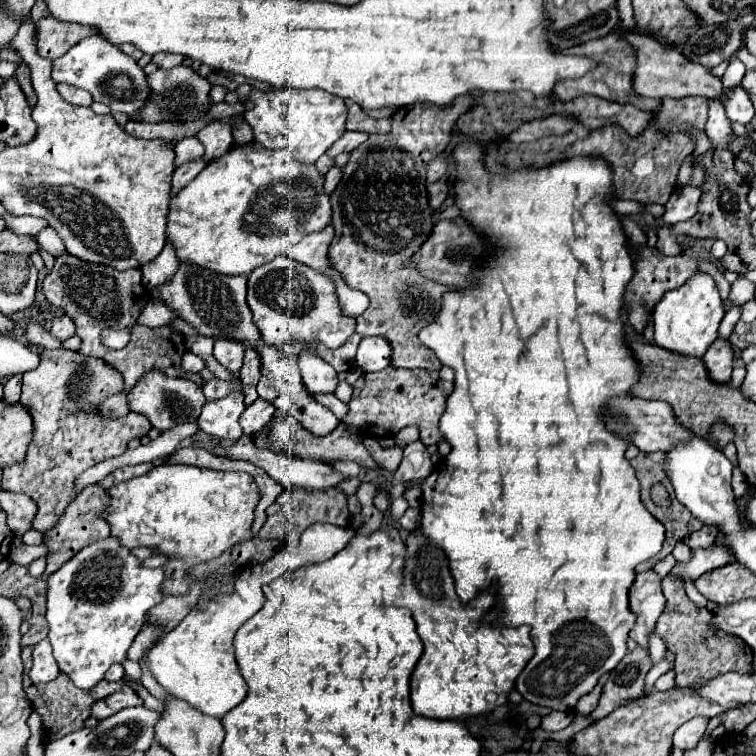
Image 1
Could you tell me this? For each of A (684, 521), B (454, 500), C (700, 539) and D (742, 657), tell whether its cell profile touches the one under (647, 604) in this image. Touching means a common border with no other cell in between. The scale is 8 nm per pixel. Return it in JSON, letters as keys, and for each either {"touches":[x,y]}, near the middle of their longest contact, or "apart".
{"A":{"touches":[643,571]},"B":{"touches":[629,605]},"C":"apart","D":{"touches":[665,603]}}

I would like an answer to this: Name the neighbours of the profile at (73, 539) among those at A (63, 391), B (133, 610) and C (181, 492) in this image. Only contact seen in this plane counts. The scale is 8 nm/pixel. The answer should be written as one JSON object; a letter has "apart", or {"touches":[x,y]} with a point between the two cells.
{"A":{"touches":[62,515]},"B":{"touches":[78,551]},"C":{"touches":[103,510]}}

